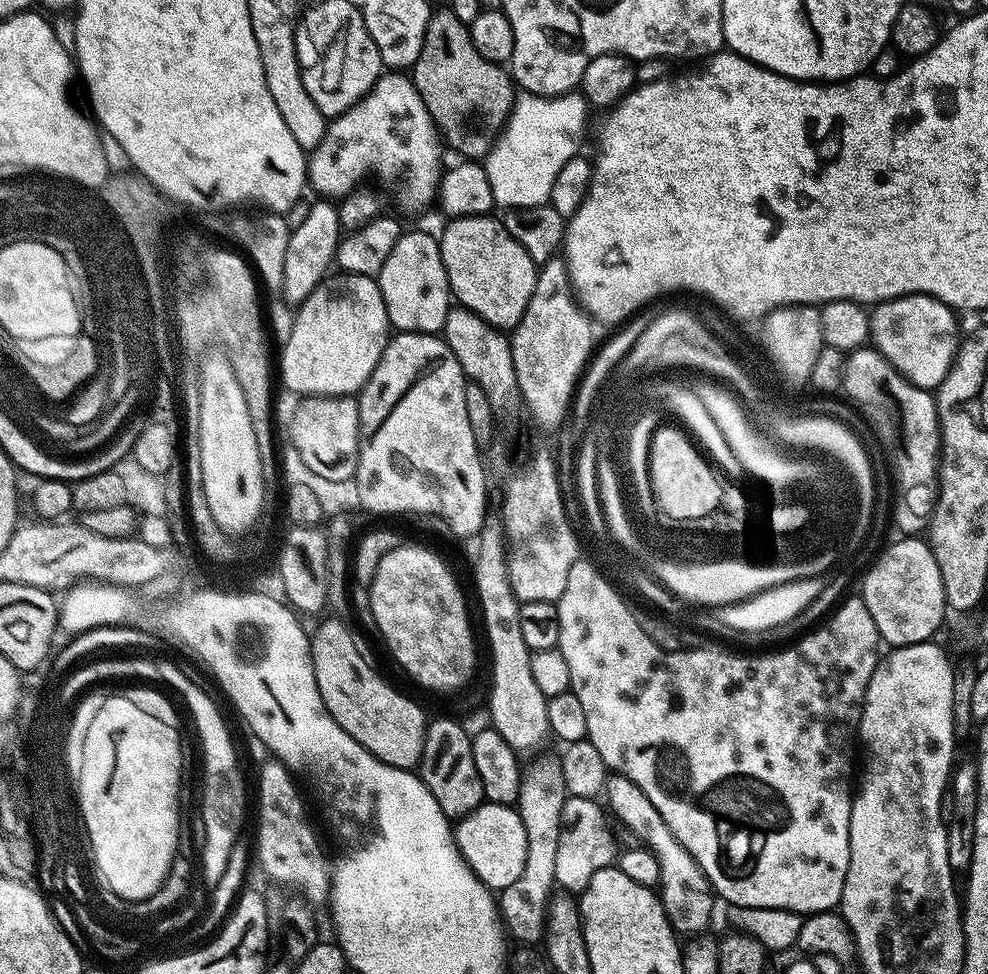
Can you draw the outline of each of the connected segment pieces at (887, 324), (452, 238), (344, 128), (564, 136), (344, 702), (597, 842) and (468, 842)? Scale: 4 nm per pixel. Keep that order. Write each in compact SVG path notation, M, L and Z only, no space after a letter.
M899 296L897 300L883 301L871 309L870 312L870 340L877 352L886 357L909 380L915 388L935 390L946 378L956 361L956 350L961 343L961 333L956 333L957 313L947 304L936 300L933 296Z
M495 215L457 216L449 219L439 238L442 266L446 266L448 287L455 303L478 314L486 323L501 330L511 330L526 314L538 265L514 242L503 219Z
M388 70L381 74L378 82L374 82L374 86L354 107L341 116L333 116L328 120L328 129L322 142L318 142L318 146L311 149L307 157L307 183L311 191L313 188L324 195L321 197L343 198L357 191L359 184L356 183L359 180L373 176L406 215L415 217L427 213L437 203L440 177L445 167L444 152L446 153L446 148L442 143L442 133L430 110L426 110L426 102L422 102L422 94L418 94L411 75L400 70Z
M521 91L512 104L512 113L504 127L500 129L492 149L483 157L486 178L490 178L490 190L494 194L496 204L501 209L521 208L522 206L538 206L547 204L550 190L554 186L554 178L558 178L558 170L570 162L581 151L580 143L584 140L584 123L588 120L590 105L579 91L563 92L561 96L539 96L533 92Z
M327 618L310 636L312 665L318 694L326 710L374 758L395 768L415 769L424 749L424 712L408 696L391 688L360 653L352 632L343 619Z
M569 795L562 806L558 858L554 862L554 874L557 885L568 894L585 892L590 886L590 878L594 878L598 870L613 867L618 860L616 836L608 825L609 813L596 804L597 801L590 797Z
M485 802L455 825L454 835L464 860L486 887L505 888L522 874L522 866L526 866L526 826L522 826L515 807Z

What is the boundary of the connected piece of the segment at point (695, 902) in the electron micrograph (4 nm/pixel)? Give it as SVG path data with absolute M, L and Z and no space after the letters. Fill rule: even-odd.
M611 773L604 784L603 799L608 799L606 808L613 817L616 816L625 824L627 831L637 836L641 845L647 846L658 858L660 867L660 883L658 895L664 904L664 912L668 915L668 921L672 923L672 931L676 934L688 932L687 934L701 933L712 920L712 900L714 893L712 884L706 878L704 871L698 866L698 862L674 838L670 826L662 822L662 814L654 810L654 802L620 773Z

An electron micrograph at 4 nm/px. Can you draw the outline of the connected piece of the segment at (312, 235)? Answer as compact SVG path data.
M332 202L316 204L300 220L300 225L291 229L286 246L286 270L282 270L282 286L279 291L289 305L299 306L329 275L336 259L336 247L340 245L342 233L337 205Z

